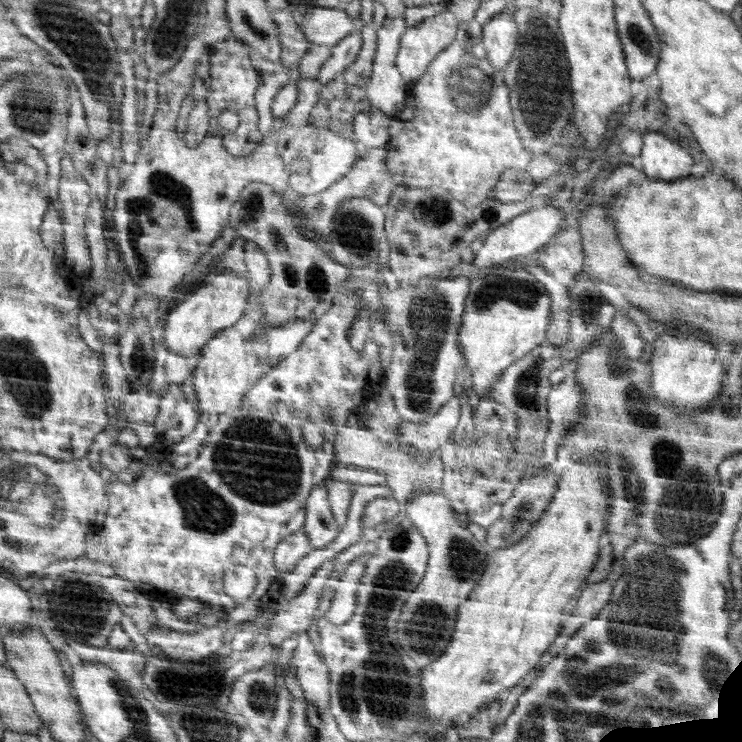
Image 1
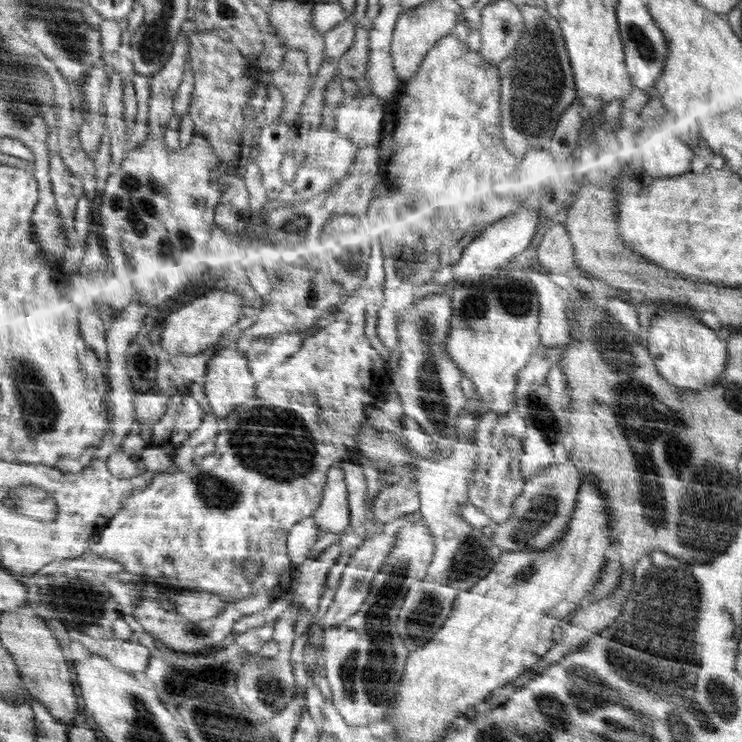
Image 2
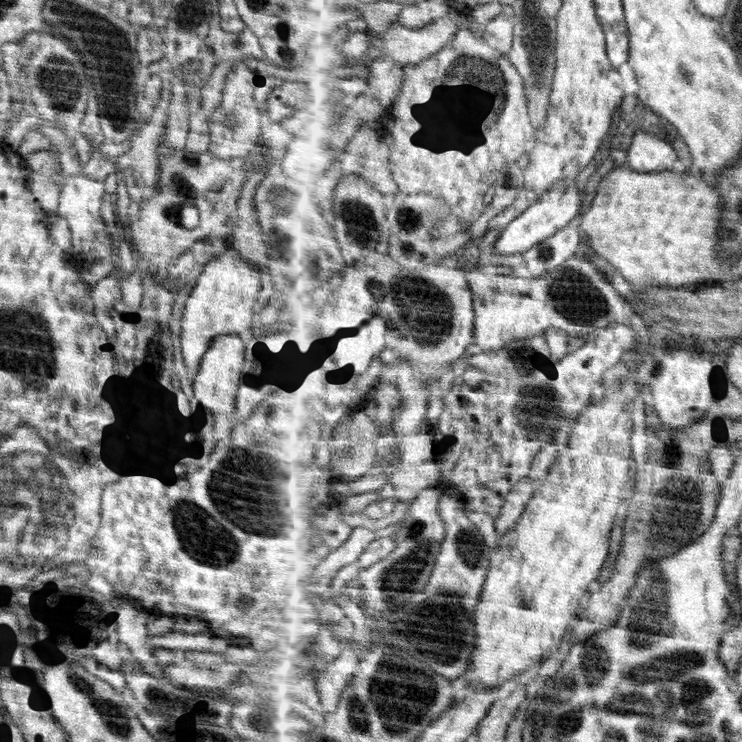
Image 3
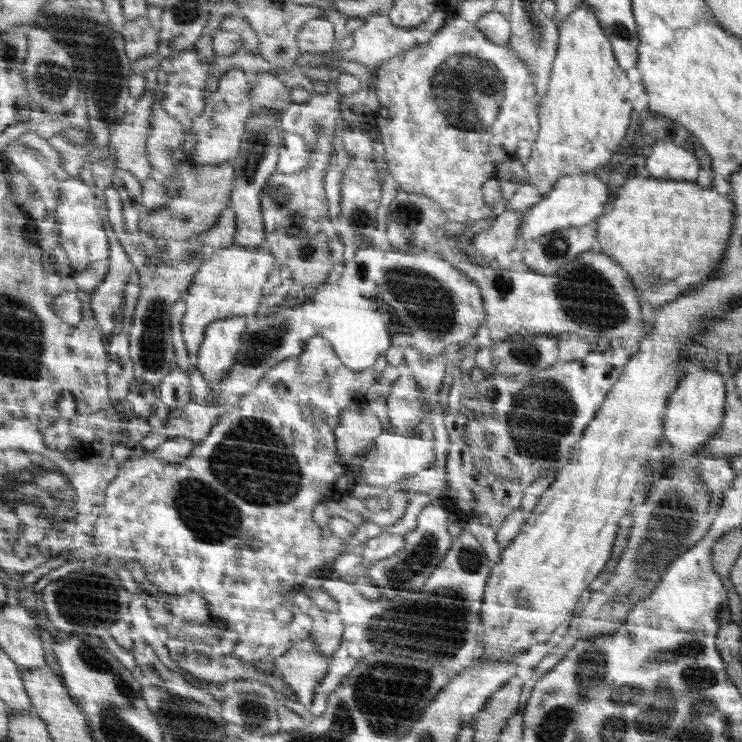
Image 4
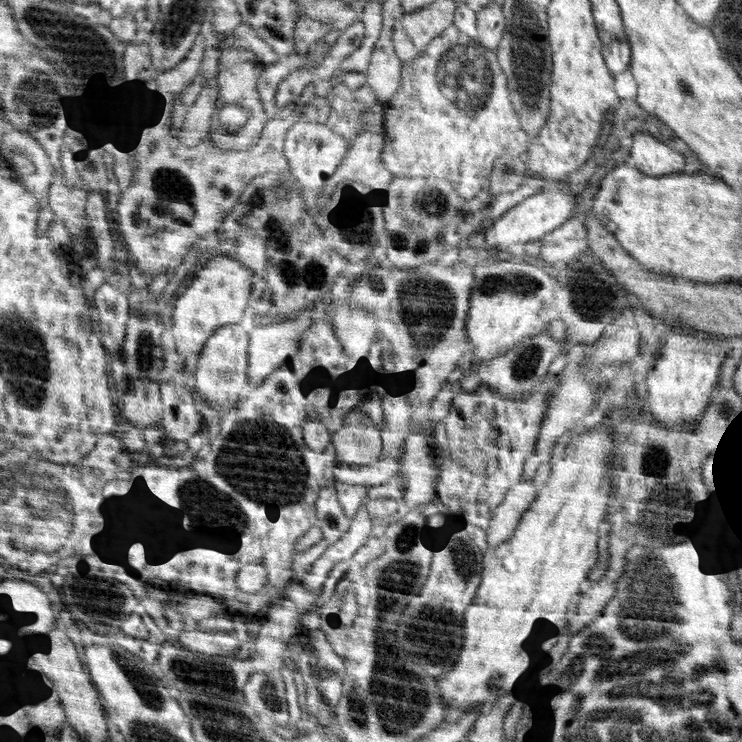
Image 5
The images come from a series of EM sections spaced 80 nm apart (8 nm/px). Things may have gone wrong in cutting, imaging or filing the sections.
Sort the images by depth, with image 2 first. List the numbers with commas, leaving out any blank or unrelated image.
2, 1, 5, 3, 4

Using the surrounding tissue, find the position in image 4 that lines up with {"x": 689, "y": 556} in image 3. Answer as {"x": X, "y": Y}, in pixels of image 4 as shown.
{"x": 688, "y": 559}

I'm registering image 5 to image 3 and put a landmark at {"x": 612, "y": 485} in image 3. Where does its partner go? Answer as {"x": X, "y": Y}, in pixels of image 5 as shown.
{"x": 601, "y": 495}

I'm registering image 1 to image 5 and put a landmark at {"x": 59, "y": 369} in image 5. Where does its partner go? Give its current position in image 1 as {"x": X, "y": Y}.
{"x": 59, "y": 372}

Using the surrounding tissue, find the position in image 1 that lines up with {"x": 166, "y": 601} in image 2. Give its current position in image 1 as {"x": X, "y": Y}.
{"x": 161, "y": 609}

